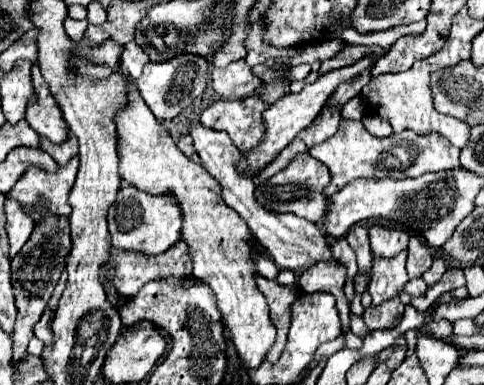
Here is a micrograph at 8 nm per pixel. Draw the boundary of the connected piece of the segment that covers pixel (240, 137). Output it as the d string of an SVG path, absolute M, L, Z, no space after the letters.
M257 95L241 101L217 101L201 113L199 123L215 131L225 131L233 145L245 153L263 137L261 113L265 109L265 103Z

